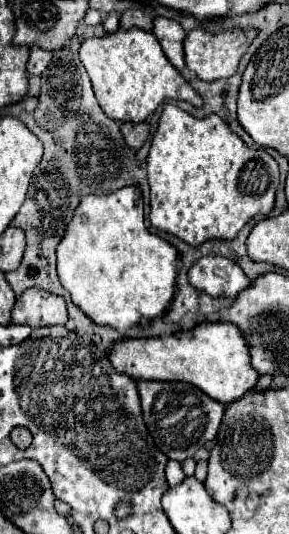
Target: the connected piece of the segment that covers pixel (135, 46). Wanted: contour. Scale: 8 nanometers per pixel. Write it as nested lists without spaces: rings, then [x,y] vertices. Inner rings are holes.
[[[137,28],[117,30],[103,38],[89,38],[81,44],[79,58],[91,78],[95,98],[103,112],[119,122],[145,122],[159,104],[169,100],[187,100],[201,106],[201,96],[179,74],[179,70],[163,56],[157,38]]]

